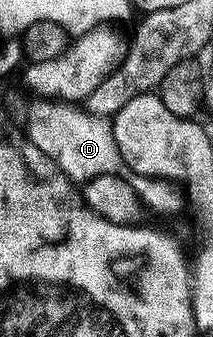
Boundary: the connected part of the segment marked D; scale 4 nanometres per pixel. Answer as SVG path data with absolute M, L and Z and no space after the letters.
M66 111L64 115L66 115L66 123L60 123L56 127L32 127L26 131L26 134L42 153L48 154L48 157L52 157L60 165L61 171L69 176L71 180L80 183L96 175L119 174L125 168L125 156L122 156L119 152L113 124L107 118L91 115L88 112L82 119L82 125L80 125L78 117L76 117L76 121L72 119L72 113Z

